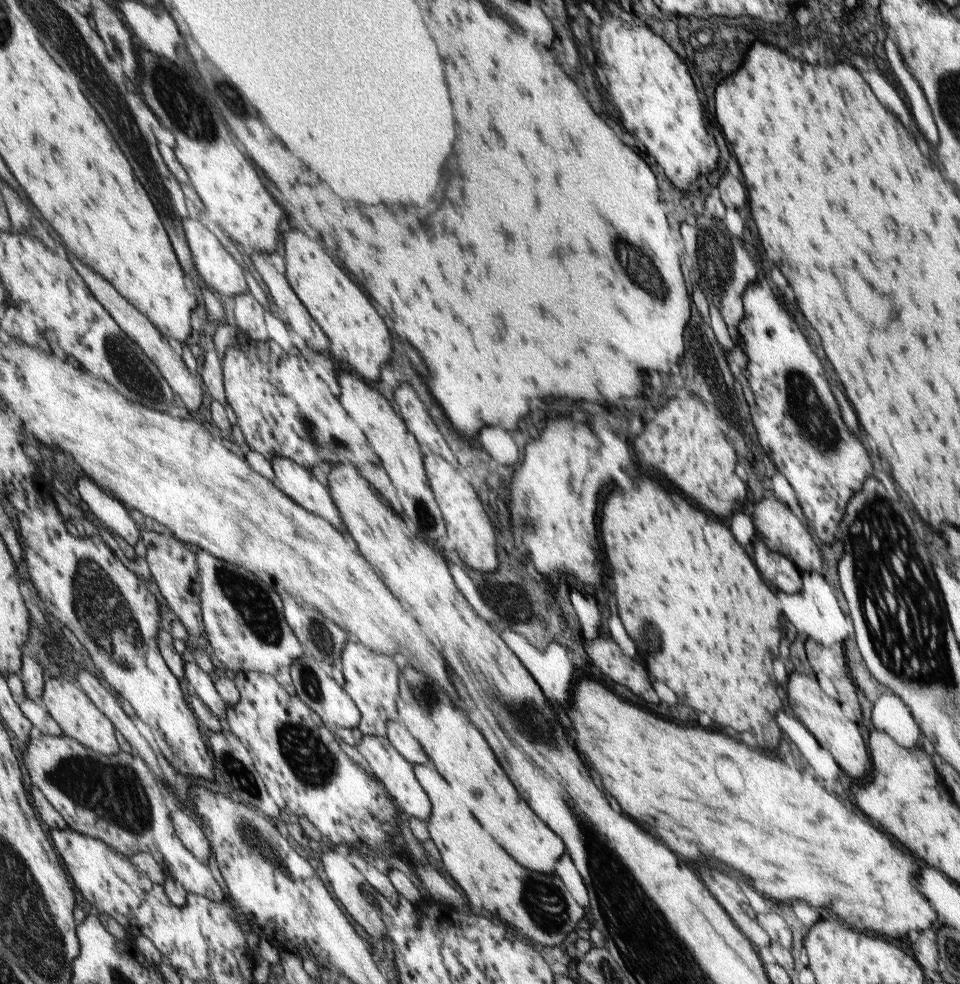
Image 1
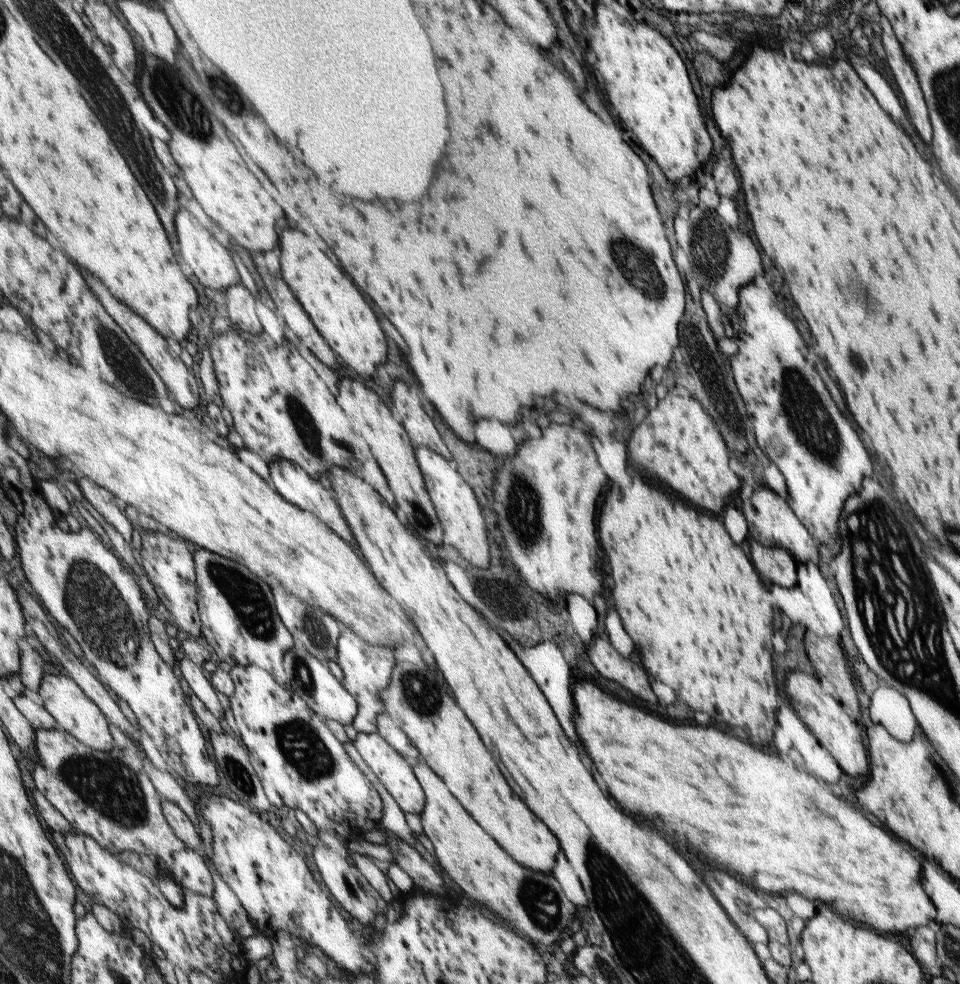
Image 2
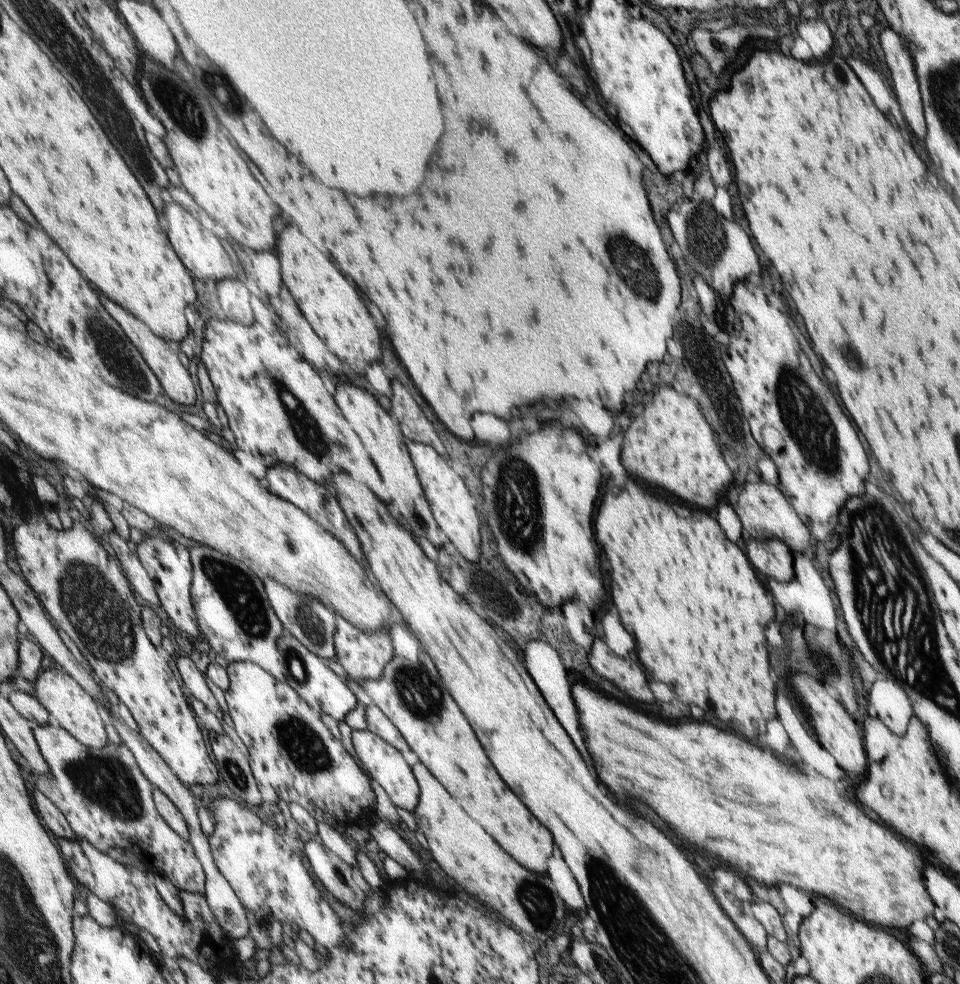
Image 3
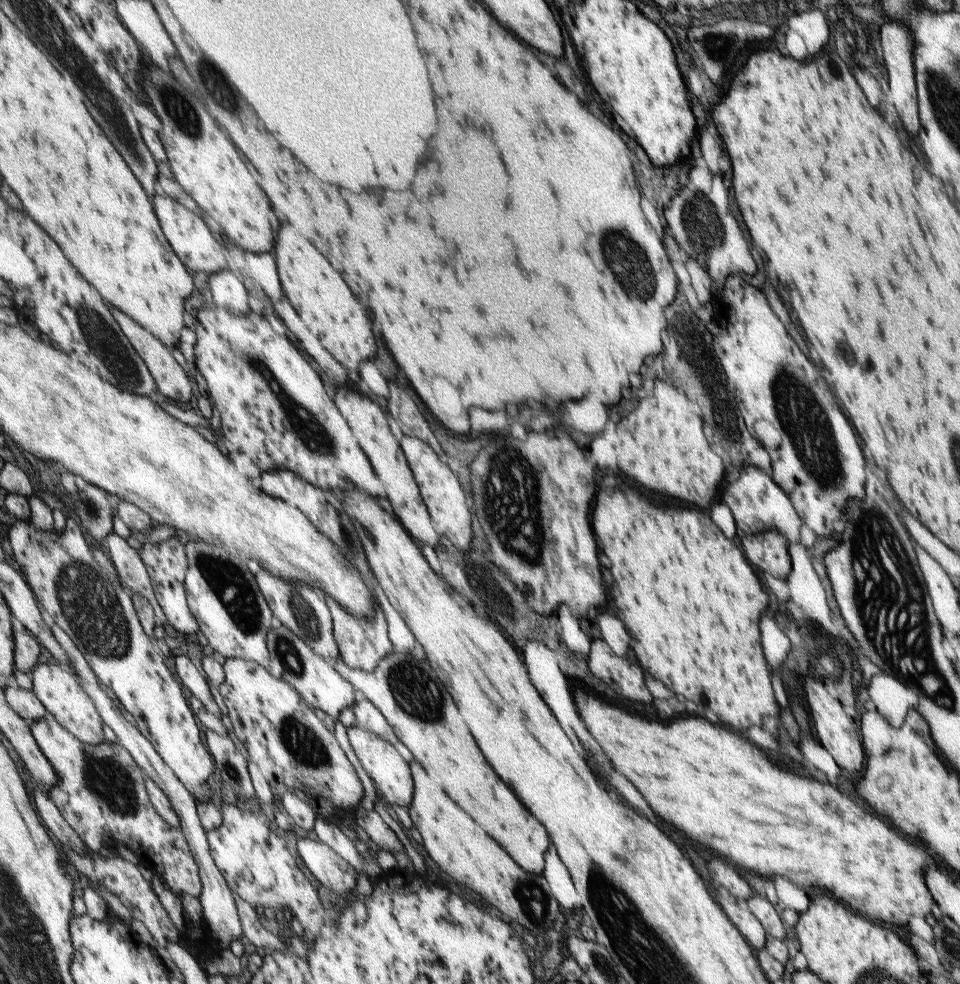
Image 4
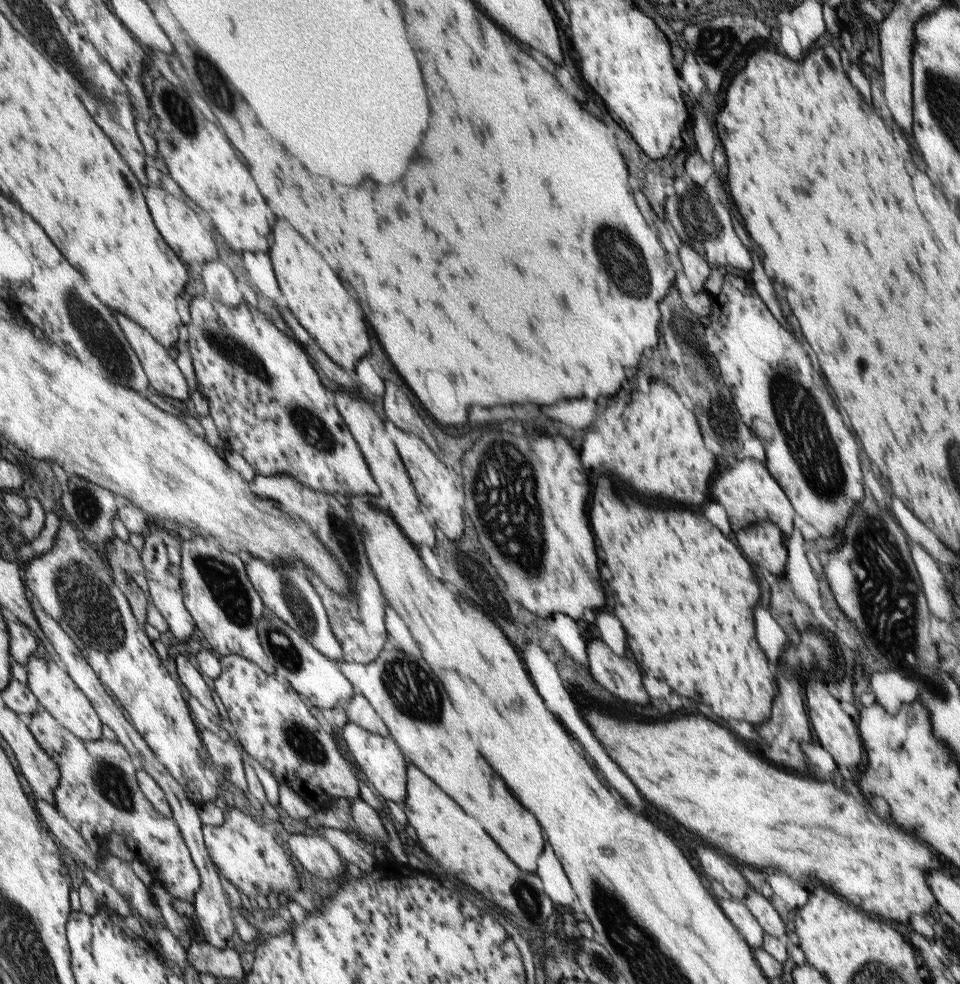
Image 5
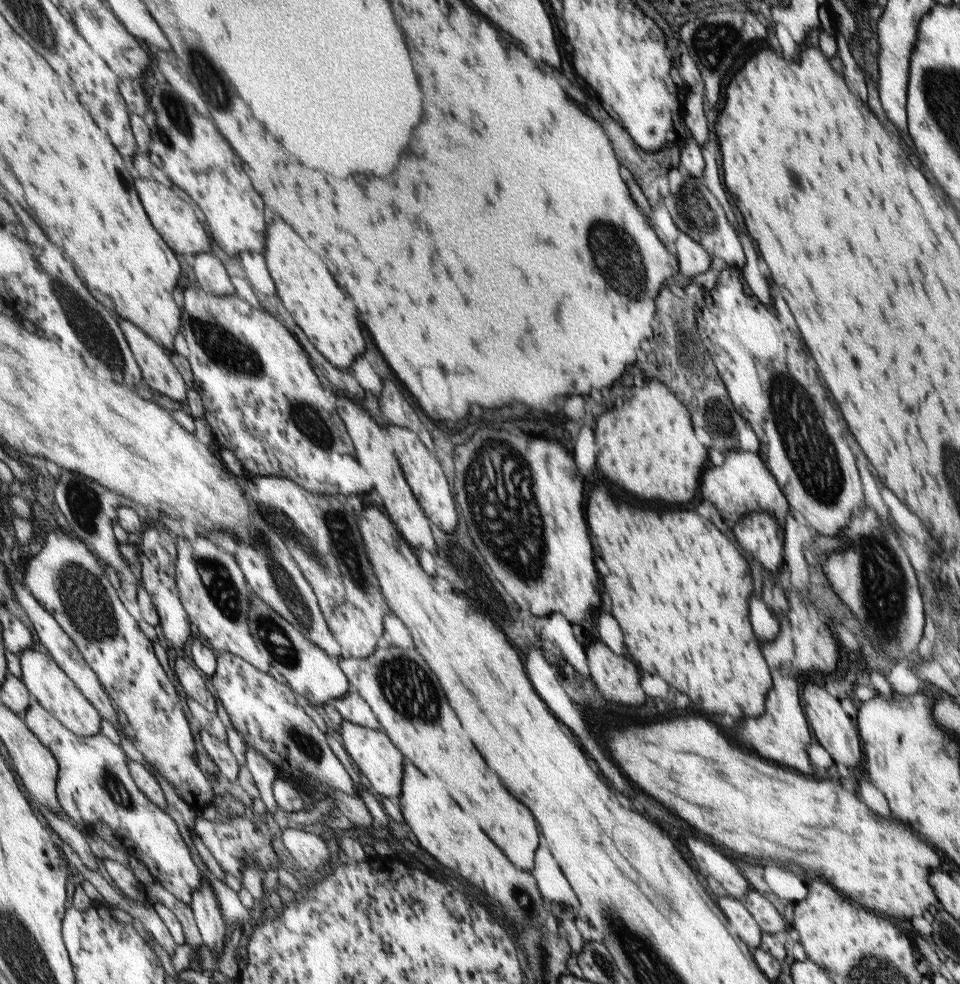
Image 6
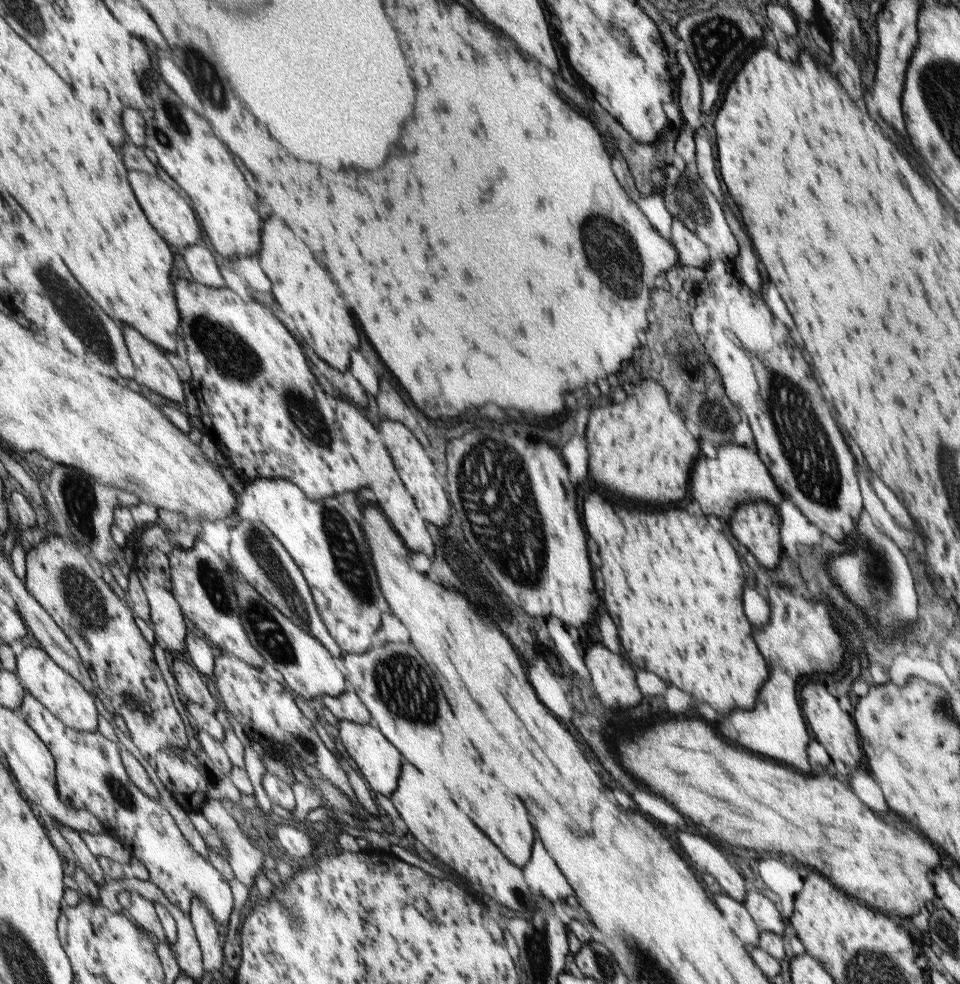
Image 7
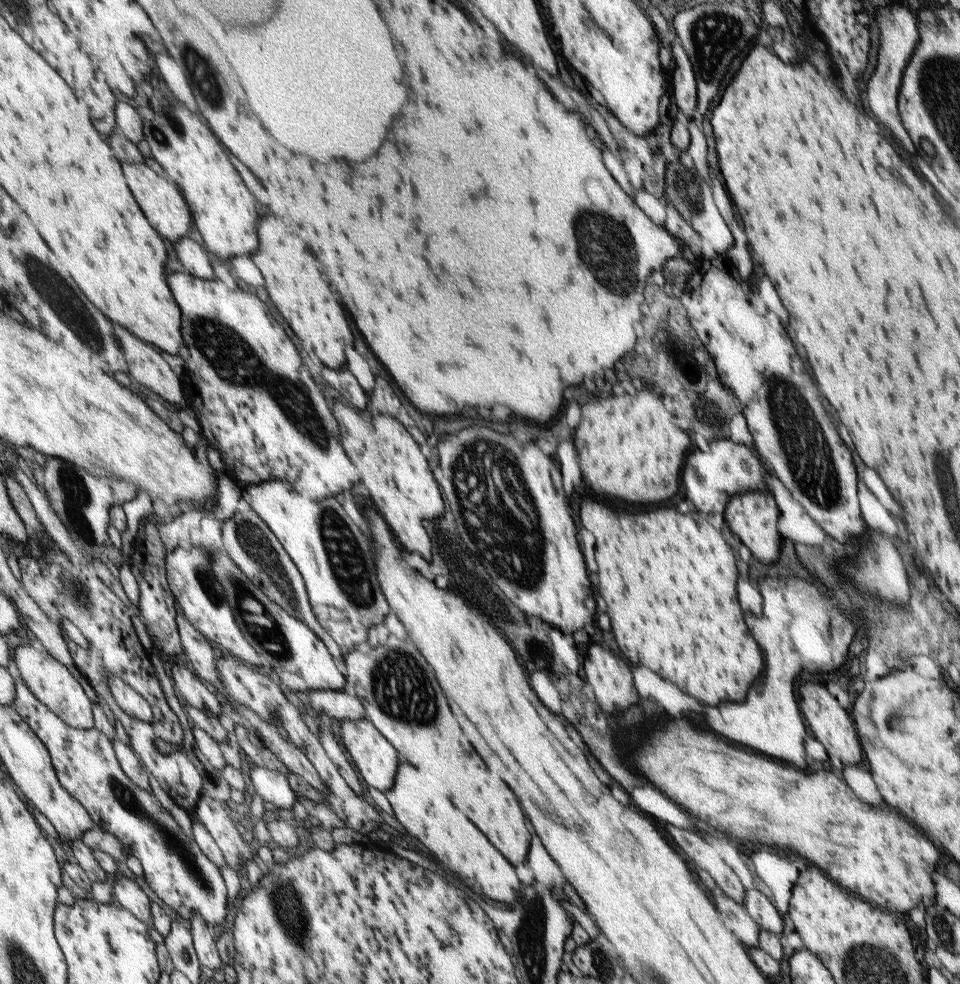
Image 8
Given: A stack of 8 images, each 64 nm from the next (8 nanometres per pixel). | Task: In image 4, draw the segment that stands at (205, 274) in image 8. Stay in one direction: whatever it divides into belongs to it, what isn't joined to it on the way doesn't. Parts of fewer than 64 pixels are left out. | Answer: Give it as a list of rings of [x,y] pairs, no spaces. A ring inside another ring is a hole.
[[[229,270],[215,272],[208,278],[208,286],[212,293],[214,305],[235,314],[235,316],[247,316],[251,314],[249,308],[249,296],[245,283]]]

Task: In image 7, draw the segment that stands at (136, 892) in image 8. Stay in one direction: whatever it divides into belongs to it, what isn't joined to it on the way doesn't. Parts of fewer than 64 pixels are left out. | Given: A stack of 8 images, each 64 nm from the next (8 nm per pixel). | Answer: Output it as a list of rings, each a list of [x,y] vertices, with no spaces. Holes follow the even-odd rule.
[[[123,891],[118,894],[118,901],[124,912],[130,913],[135,921],[142,925],[147,932],[155,935],[163,944],[172,944],[151,900],[147,900],[145,896],[132,891]]]

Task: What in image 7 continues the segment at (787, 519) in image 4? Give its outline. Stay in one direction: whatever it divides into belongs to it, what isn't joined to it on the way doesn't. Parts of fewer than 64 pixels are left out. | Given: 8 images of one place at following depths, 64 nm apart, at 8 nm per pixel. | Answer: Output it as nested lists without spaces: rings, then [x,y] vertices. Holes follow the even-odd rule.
[[[719,446],[715,458],[697,458],[691,468],[689,496],[697,500],[703,514],[713,514],[713,518],[727,522],[739,504],[747,502],[767,502],[775,510],[781,502],[781,492],[774,483],[769,469],[754,450],[743,446]]]

